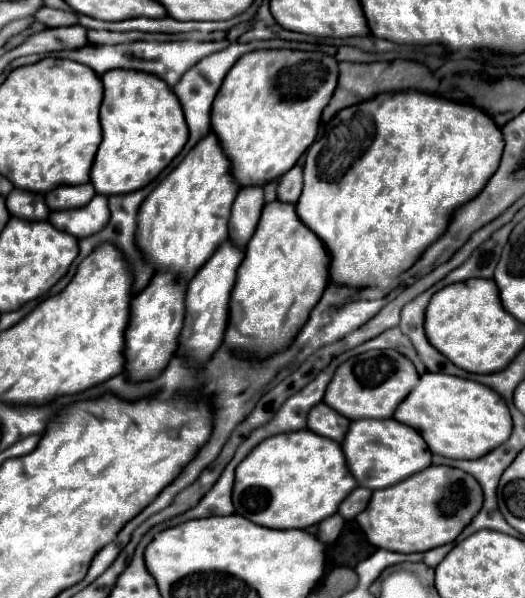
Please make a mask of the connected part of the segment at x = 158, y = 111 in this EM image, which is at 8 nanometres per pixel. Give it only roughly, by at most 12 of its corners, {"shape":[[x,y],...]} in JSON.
{"shape":[[102,75],[98,195],[152,183],[188,143],[172,89]]}

